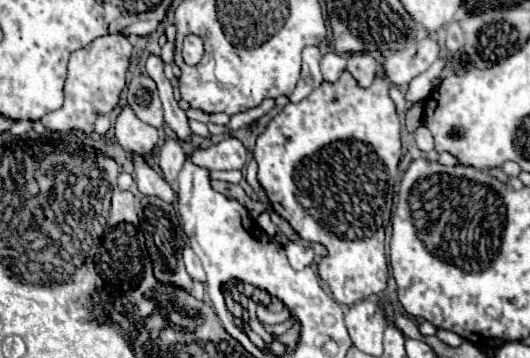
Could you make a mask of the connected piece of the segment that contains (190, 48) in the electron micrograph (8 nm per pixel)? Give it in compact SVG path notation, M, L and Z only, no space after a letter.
M189 34L185 38L185 44L183 44L183 60L185 60L185 64L189 64L189 66L199 64L199 60L203 58L203 54L205 54L203 38L195 36L195 34Z

